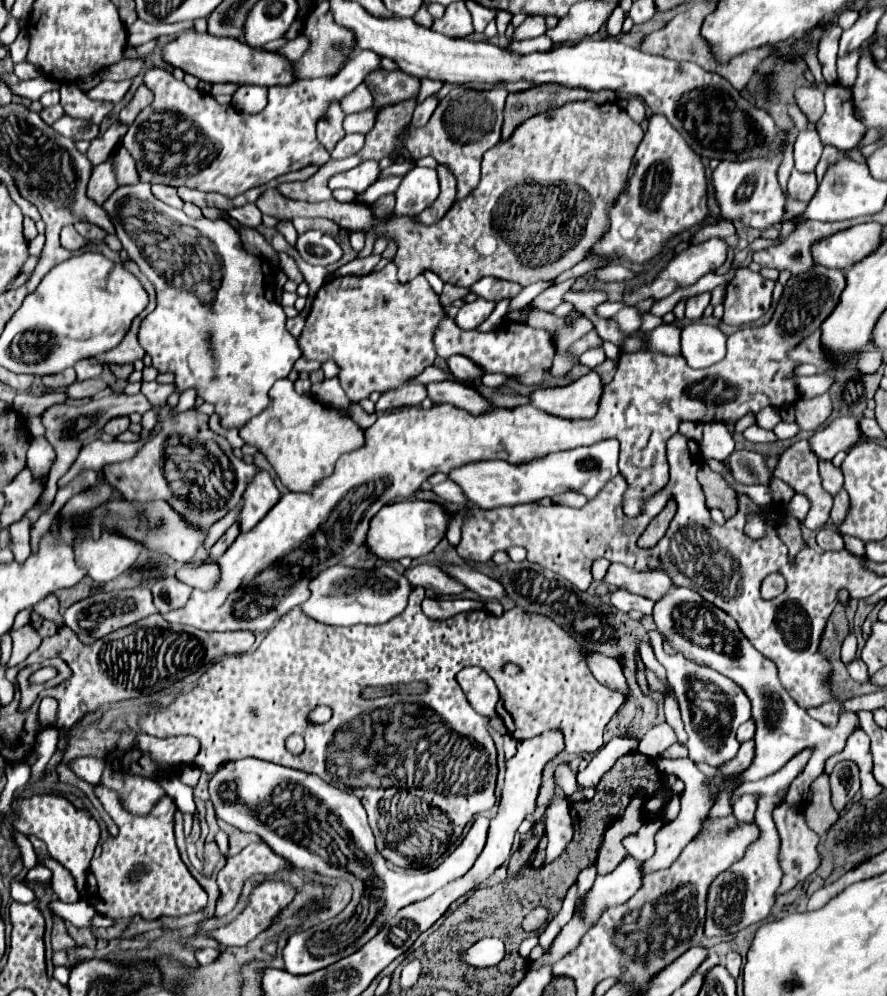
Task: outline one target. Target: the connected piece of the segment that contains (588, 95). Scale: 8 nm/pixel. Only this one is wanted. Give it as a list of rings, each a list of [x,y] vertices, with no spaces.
[[[541,84],[527,92],[509,94],[505,104],[505,122],[501,138],[507,140],[515,132],[515,128],[521,126],[531,116],[537,116],[541,112],[559,108],[575,100],[593,100],[597,104],[605,104],[605,102],[617,102],[617,94],[613,90],[589,92],[585,88],[565,88],[559,84]]]

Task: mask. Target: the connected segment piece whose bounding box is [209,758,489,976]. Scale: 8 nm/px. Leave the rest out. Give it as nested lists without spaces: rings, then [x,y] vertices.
[[[243,758],[223,764],[211,776],[209,794],[217,820],[227,822],[241,832],[255,832],[277,856],[289,860],[297,868],[345,870],[343,878],[353,886],[353,898],[341,914],[289,938],[283,958],[285,970],[295,976],[317,972],[357,952],[361,944],[369,942],[403,906],[423,900],[451,880],[463,876],[481,854],[489,830],[489,818],[475,816],[463,842],[437,868],[411,867],[397,872],[389,870],[385,858],[377,852],[361,800],[323,782],[319,776],[257,758]]]

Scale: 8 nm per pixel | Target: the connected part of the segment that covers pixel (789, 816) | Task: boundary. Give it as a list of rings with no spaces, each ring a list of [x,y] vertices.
[[[781,804],[773,810],[773,822],[777,826],[779,832],[779,840],[781,840],[781,848],[779,848],[779,864],[783,870],[783,878],[781,878],[781,886],[777,888],[777,896],[789,892],[791,888],[795,888],[799,882],[803,882],[809,874],[813,874],[819,864],[821,864],[821,854],[817,850],[819,838],[815,836],[815,832],[807,826],[807,818],[805,812],[799,812],[799,806],[791,806],[791,804]]]

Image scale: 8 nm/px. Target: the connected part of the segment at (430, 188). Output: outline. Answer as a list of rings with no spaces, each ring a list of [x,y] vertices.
[[[415,166],[407,176],[403,176],[399,188],[395,190],[395,212],[397,216],[417,216],[429,208],[437,196],[437,172],[433,168]]]

